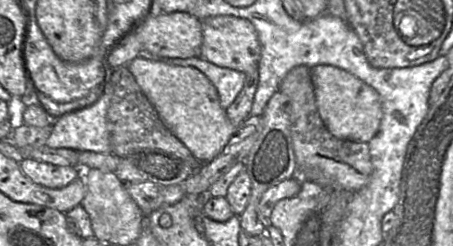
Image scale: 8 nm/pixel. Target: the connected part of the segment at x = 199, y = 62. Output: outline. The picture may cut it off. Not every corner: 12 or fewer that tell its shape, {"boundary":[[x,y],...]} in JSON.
{"boundary":[[203,57],[157,58],[199,69],[217,89],[222,108],[236,99],[246,73],[218,66]]}

